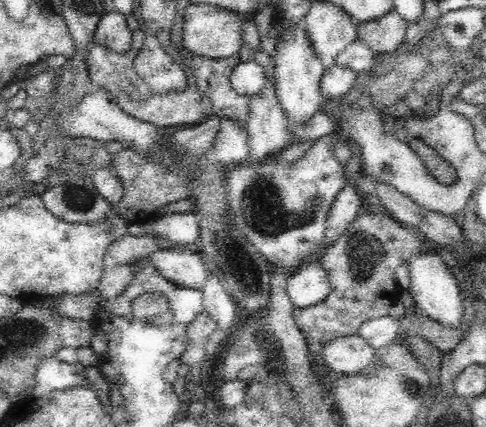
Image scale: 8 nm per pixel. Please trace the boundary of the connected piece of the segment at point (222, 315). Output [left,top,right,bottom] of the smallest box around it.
[201,272,238,332]

